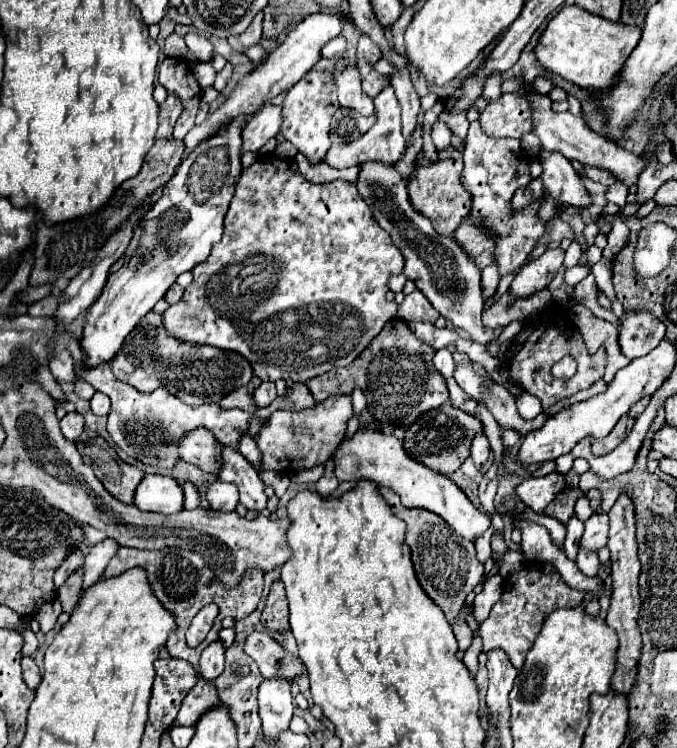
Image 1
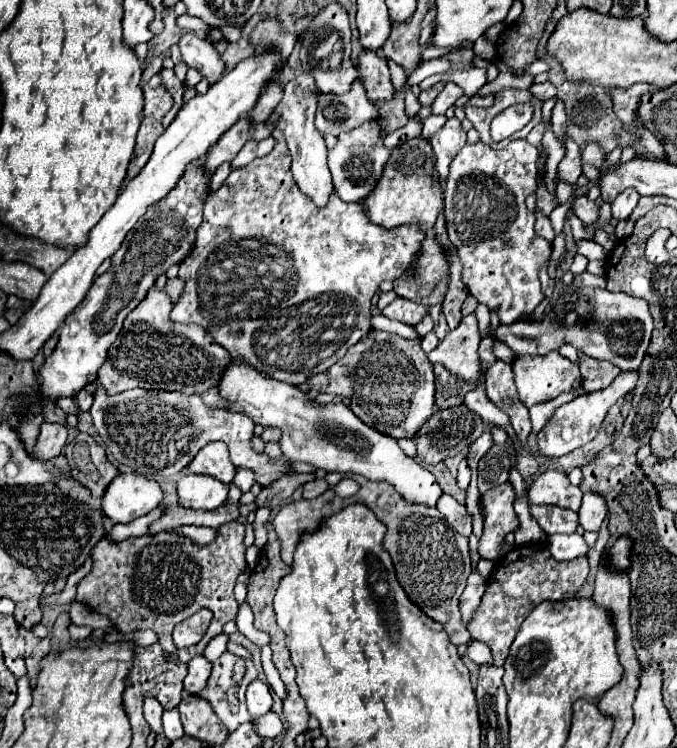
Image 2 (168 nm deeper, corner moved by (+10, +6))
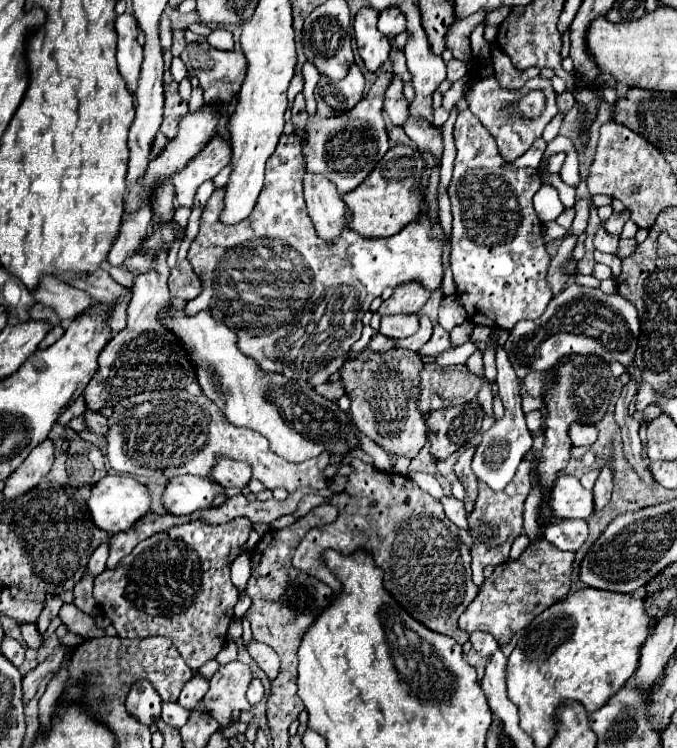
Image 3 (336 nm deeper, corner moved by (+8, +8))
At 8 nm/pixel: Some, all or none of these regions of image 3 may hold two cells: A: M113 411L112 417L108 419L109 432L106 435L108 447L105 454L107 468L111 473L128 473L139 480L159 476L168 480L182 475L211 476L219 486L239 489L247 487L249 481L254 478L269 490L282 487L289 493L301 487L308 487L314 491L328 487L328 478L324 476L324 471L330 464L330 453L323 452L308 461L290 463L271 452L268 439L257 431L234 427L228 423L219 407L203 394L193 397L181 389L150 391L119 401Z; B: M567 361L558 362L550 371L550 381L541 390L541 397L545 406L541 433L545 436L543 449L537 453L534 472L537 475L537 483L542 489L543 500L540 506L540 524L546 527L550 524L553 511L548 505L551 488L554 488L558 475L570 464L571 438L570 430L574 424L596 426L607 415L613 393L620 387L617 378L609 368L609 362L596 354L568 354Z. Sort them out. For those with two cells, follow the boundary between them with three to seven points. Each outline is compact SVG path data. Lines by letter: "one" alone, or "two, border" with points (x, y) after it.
A: two, border (210, 475), (214, 464), (220, 458), (227, 458), (245, 461), (251, 467), (252, 477)
B: one

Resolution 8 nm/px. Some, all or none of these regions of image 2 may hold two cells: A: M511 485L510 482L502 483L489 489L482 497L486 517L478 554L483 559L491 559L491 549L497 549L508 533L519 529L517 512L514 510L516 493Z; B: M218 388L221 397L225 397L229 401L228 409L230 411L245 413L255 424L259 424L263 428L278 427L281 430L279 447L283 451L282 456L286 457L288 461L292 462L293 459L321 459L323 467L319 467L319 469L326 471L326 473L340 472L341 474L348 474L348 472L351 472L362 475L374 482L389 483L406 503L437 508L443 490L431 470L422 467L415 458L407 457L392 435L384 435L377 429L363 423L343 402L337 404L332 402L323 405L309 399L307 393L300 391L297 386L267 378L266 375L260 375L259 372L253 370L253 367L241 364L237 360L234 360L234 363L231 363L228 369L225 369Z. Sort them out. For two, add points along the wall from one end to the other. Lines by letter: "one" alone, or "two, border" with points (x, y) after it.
A: one
B: one

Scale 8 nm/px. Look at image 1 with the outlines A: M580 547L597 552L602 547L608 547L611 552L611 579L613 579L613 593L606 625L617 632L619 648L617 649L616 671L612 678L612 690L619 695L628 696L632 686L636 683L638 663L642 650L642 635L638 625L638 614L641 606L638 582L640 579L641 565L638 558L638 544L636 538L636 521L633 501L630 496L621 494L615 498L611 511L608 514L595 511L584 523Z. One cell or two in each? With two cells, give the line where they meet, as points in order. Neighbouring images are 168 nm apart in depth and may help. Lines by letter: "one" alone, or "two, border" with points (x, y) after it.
A: two, border (608, 514), (609, 528), (606, 545)

